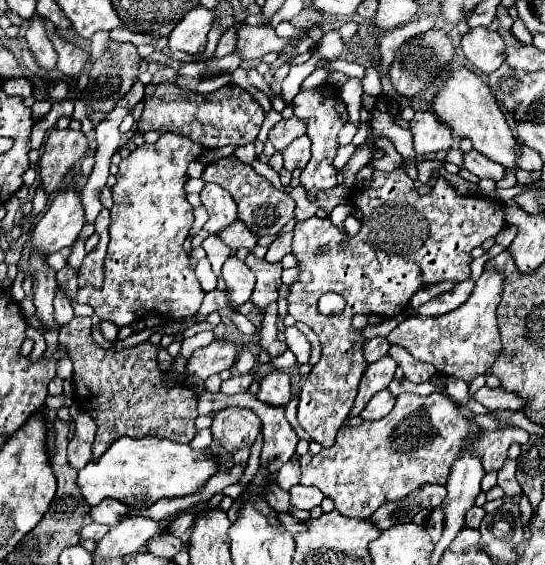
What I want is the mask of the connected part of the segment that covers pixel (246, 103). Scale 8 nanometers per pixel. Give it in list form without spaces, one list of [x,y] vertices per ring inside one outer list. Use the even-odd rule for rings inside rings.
[[[149,84],[145,86],[145,110],[137,122],[137,130],[157,130],[161,134],[175,132],[199,142],[199,146],[217,150],[223,146],[245,146],[255,142],[261,122],[265,118],[259,102],[243,88],[229,84],[211,94],[195,94],[177,88],[175,84]]]

